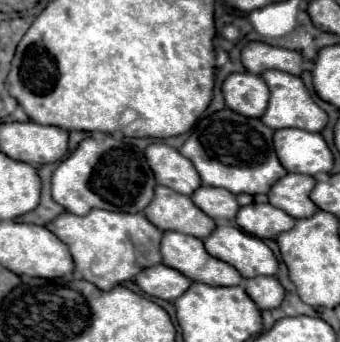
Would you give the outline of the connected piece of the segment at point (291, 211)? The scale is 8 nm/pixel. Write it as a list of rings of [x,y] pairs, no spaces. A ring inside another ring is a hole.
[[[288,173],[268,191],[270,205],[286,211],[294,219],[310,217],[318,211],[318,207],[310,199],[310,191],[314,189],[314,185],[316,181],[310,175]]]

